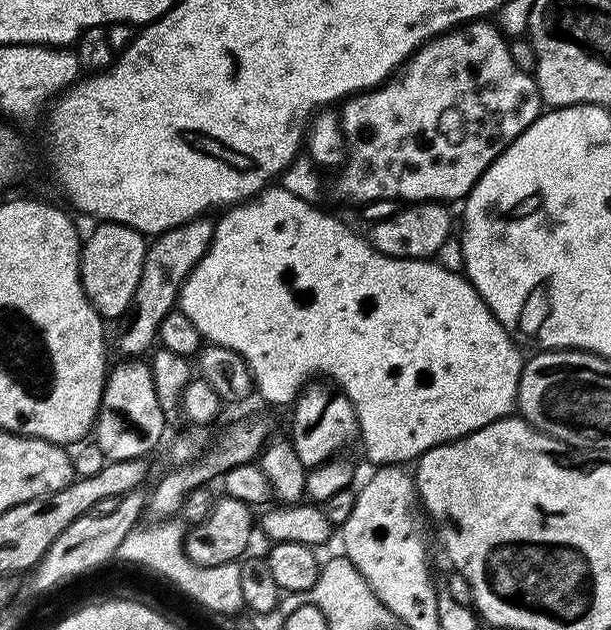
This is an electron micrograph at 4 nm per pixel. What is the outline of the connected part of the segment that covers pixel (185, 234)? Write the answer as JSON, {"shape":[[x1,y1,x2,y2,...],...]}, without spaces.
{"shape":[[203,215,194,221,186,221,167,233,157,234,149,242,144,259,144,271,140,273,140,287,136,287,134,302,130,304,130,308,120,321,122,330,118,333,118,349,123,353,123,358,141,358,141,353,155,344,161,320,176,309,182,284,186,282,196,263,200,263,200,259,212,243,215,222,209,221,210,219,209,216]]}

